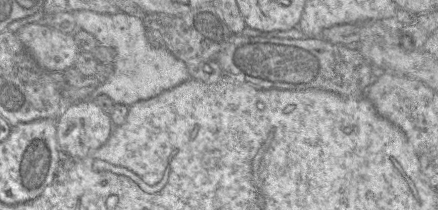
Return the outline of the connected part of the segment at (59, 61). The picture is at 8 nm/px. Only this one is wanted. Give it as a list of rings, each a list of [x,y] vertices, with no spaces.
[[[43,22],[27,24],[16,34],[37,63],[48,72],[64,72],[73,67],[80,52],[73,34],[64,34]]]

